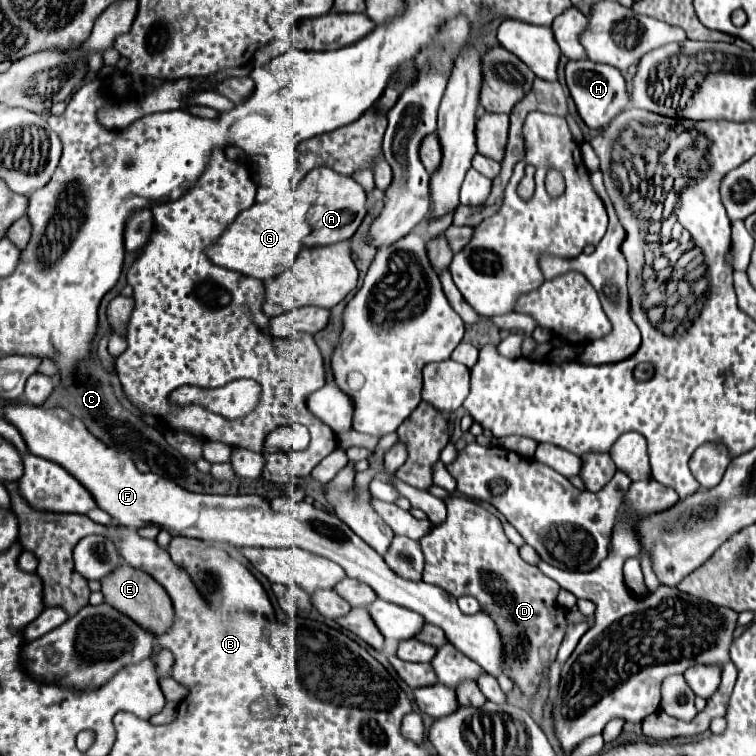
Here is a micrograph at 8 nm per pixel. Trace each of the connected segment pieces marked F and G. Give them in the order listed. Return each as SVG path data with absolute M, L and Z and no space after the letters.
M29 403L9 405L5 417L25 437L33 455L55 461L79 479L95 497L97 507L105 509L115 525L139 529L145 525L157 525L171 535L195 537L203 541L219 541L235 547L301 547L309 553L321 555L343 567L347 577L373 587L377 597L395 605L407 607L419 613L427 623L441 627L447 639L469 659L479 663L487 673L501 675L505 667L505 649L495 621L485 613L463 615L457 607L457 599L425 581L405 581L397 577L361 537L357 537L339 517L317 509L305 501L299 503L297 519L285 513L275 513L267 499L259 495L201 495L191 493L177 483L155 475L137 471L133 459L103 441L99 441L87 427L61 407L45 409Z
M291 195L281 199L273 197L241 211L237 219L223 231L223 235L205 249L205 253L219 267L265 281L277 277L293 265L309 231L307 207L303 203L297 203Z

